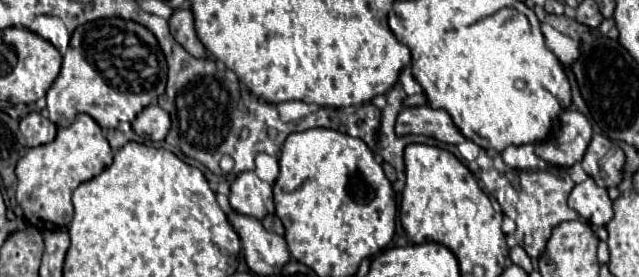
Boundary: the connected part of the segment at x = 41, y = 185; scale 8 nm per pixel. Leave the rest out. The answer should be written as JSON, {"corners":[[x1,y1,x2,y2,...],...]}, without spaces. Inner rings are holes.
{"corners":[[79,114,77,120,69,128,59,128,57,138,49,144,29,148,27,154,17,164,17,204,23,208,25,218,31,226,49,230,63,230,73,220,73,204,71,194,73,190,99,176,105,168,113,164,113,152,105,136,101,134,99,124,87,116]]}

